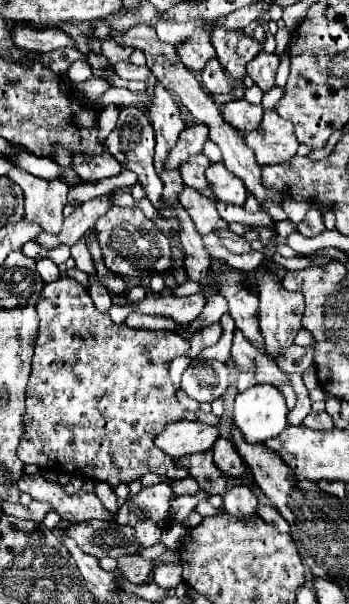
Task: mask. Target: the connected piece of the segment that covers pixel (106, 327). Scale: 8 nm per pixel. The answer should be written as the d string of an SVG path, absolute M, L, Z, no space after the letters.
M59 278L57 282L45 284L45 298L39 298L37 304L37 314L39 314L39 336L35 340L35 354L31 360L31 376L29 376L29 384L27 384L27 396L25 396L25 432L21 436L21 442L17 446L17 456L23 464L35 464L41 470L53 470L53 472L67 472L67 474L79 474L83 478L95 478L95 480L105 480L109 486L117 486L121 482L131 484L133 480L143 478L143 474L153 472L161 478L185 478L187 470L179 470L173 460L163 454L155 444L153 444L153 436L159 434L159 430L163 430L163 426L167 426L167 422L177 422L183 418L185 408L181 406L181 402L177 400L177 390L173 386L173 382L169 380L169 364L175 356L181 356L183 352L189 352L189 342L181 336L177 336L175 332L169 330L133 330L127 326L119 326L113 324L109 320L109 314L101 314L93 302L91 296L85 292L85 288L73 280L73 278Z

